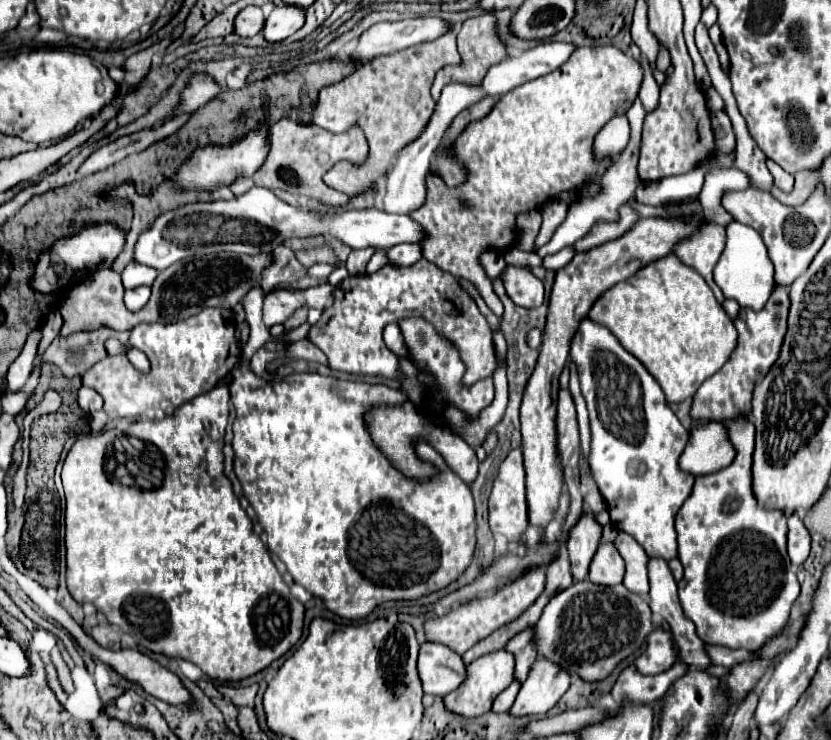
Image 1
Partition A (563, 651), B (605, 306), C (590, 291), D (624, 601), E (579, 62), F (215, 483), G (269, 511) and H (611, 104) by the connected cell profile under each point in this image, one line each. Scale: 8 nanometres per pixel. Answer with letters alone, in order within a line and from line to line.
A D
B
C
E H
F
G

